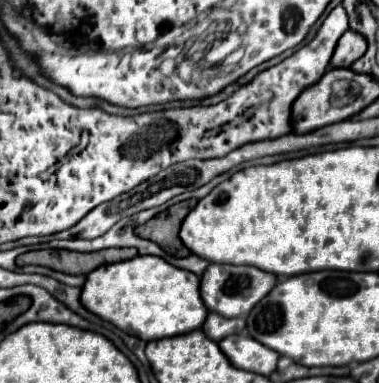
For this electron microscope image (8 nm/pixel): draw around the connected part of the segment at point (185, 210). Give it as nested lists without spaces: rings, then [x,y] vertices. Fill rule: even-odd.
[[[185,200],[185,202],[173,204],[171,208],[163,210],[149,222],[135,226],[135,234],[141,238],[153,240],[161,248],[165,248],[165,252],[169,252],[171,256],[189,256],[191,252],[181,242],[179,230],[181,230],[181,222],[195,208],[195,204],[197,204],[197,200]]]

